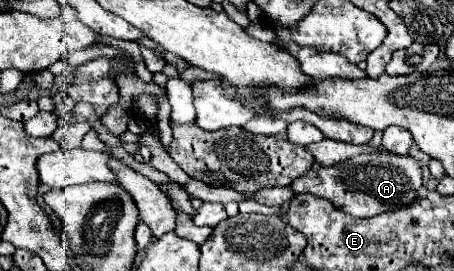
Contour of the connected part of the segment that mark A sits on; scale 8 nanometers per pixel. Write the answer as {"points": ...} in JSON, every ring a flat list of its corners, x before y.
{"points":[[358,154,334,166,320,166,296,178,290,188,294,194,312,194,330,200,338,210,354,218,370,218,382,212,394,212,414,202,416,190,422,186,422,168,410,154]]}

